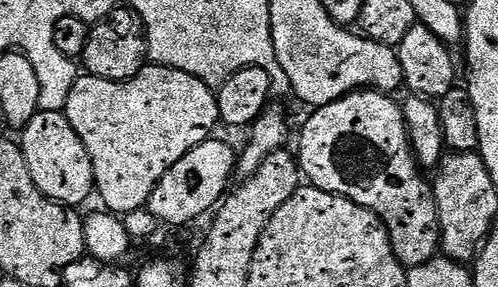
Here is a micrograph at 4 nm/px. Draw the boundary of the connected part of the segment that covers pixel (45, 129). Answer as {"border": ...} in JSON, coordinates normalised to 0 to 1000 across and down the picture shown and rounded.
{"border":[[[80,383],[58,425],[58,439],[42,449],[42,512],[50,537],[50,564],[58,564],[58,606],[100,697],[137,718],[161,718],[191,669],[191,610],[187,564],[147,439],[139,439],[127,390],[90,390]]]}

